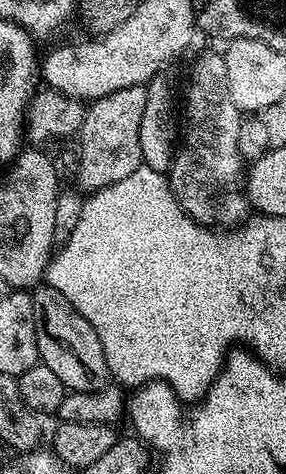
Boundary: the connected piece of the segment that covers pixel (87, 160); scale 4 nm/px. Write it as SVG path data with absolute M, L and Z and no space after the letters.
M144 84L127 86L127 90L115 90L115 94L107 94L88 105L79 131L81 161L77 164L77 180L86 193L109 188L142 167L139 125L143 122L143 110L147 110L148 93L149 89Z

